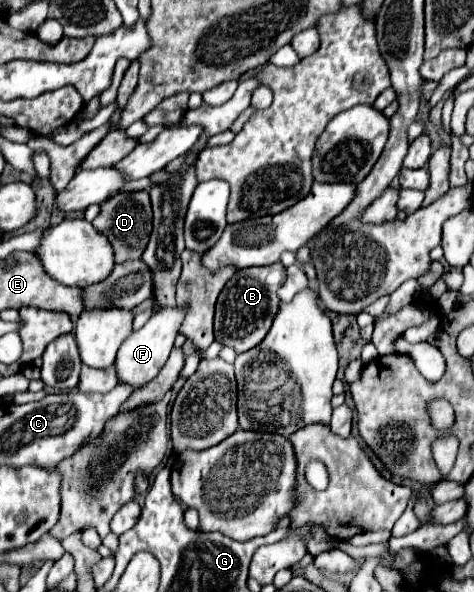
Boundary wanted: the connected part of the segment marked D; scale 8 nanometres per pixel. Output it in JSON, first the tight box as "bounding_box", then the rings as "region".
{"bounding_box":[92,191,152,263],"region":[[[140,191],[140,195],[114,195],[114,199],[102,203],[98,217],[92,221],[96,231],[106,235],[114,247],[116,263],[126,259],[140,259],[152,231],[152,205],[148,191]]]}

